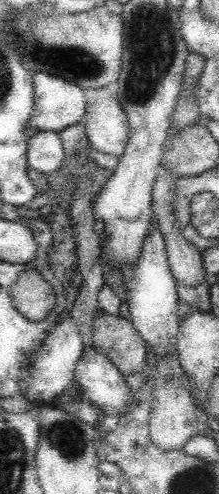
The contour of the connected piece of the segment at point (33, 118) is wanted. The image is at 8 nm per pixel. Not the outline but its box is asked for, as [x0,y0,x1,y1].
[28,71,86,132]

